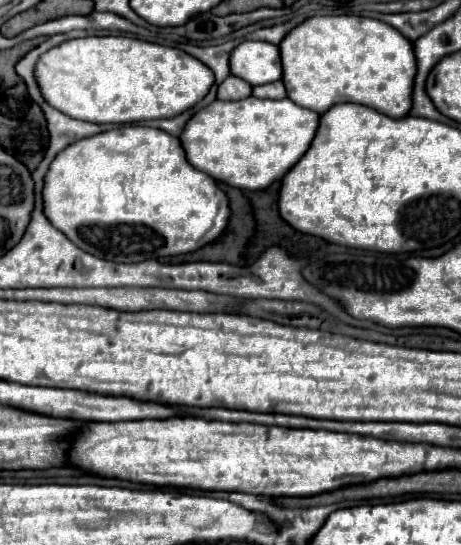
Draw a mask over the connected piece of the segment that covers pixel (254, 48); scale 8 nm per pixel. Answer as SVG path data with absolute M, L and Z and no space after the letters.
M241 42L231 52L231 74L249 82L251 86L281 80L283 64L279 48L269 42Z

